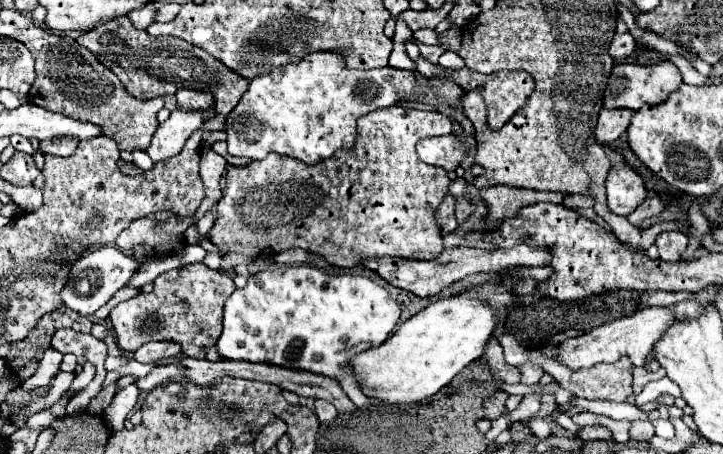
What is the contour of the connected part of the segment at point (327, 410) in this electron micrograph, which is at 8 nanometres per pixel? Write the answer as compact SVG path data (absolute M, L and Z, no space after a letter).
M316 401L316 415L318 415L320 423L328 423L328 421L336 419L336 409L328 401Z

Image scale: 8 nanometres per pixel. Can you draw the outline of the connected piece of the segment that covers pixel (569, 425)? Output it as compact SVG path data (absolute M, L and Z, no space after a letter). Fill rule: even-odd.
M556 405L553 412L556 415L557 423L573 435L578 435L578 433L580 432L580 427L572 421L571 417L560 412L558 409L559 405Z

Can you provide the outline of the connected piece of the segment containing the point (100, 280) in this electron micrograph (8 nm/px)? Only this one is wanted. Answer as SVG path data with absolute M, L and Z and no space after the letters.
M104 247L98 251L86 253L74 263L68 283L64 285L64 291L62 291L64 305L68 305L72 311L76 311L80 315L90 317L90 315L94 315L94 311L104 307L118 289L122 289L128 283L130 275L136 269L138 269L138 261L126 257L124 253L120 253L118 249L112 249L112 247Z

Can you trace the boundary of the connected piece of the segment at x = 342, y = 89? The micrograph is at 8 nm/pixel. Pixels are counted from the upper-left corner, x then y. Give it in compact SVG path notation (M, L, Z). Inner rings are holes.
M336 51L310 53L298 65L276 67L276 71L250 81L244 97L226 117L228 153L250 159L278 153L314 165L334 157L338 149L354 149L356 121L362 115L398 105L402 99L420 103L424 95L426 87L416 79L414 71L394 67L352 71Z

